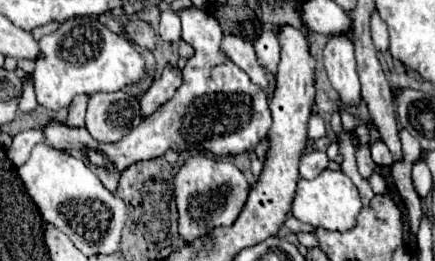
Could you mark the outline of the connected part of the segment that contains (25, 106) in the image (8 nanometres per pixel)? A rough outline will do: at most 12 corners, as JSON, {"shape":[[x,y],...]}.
{"shape":[[23,81],[19,109],[33,113],[39,103],[31,81]]}

